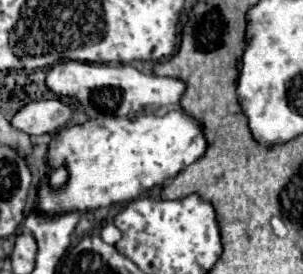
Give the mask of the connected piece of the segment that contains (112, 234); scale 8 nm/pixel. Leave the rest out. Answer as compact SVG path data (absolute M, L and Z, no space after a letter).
M109 222L102 227L100 236L107 244L117 244L117 240L121 238L121 232L117 226L113 226L113 223Z

